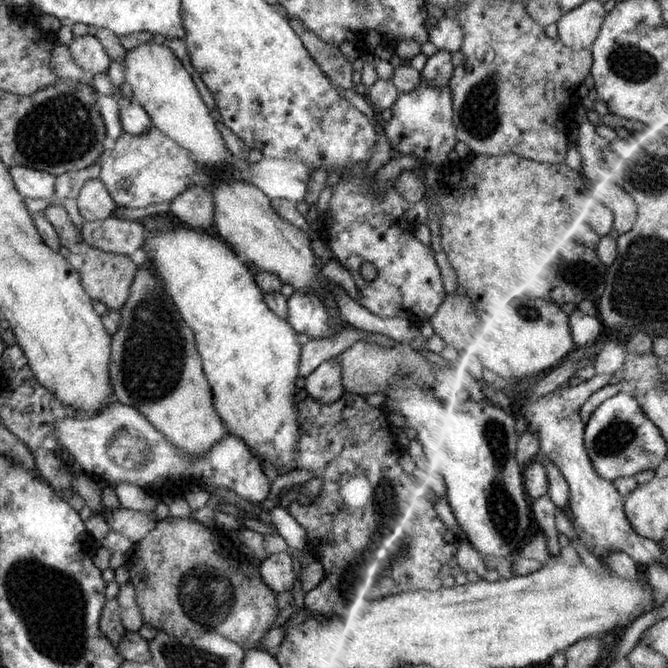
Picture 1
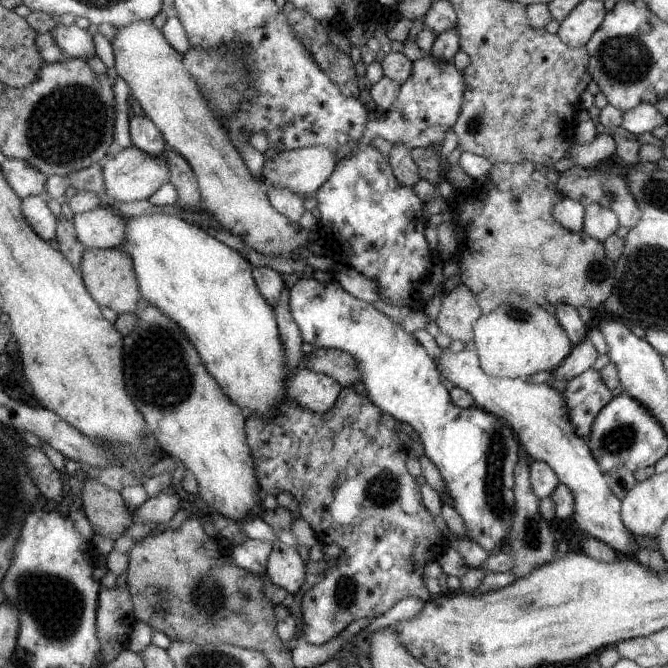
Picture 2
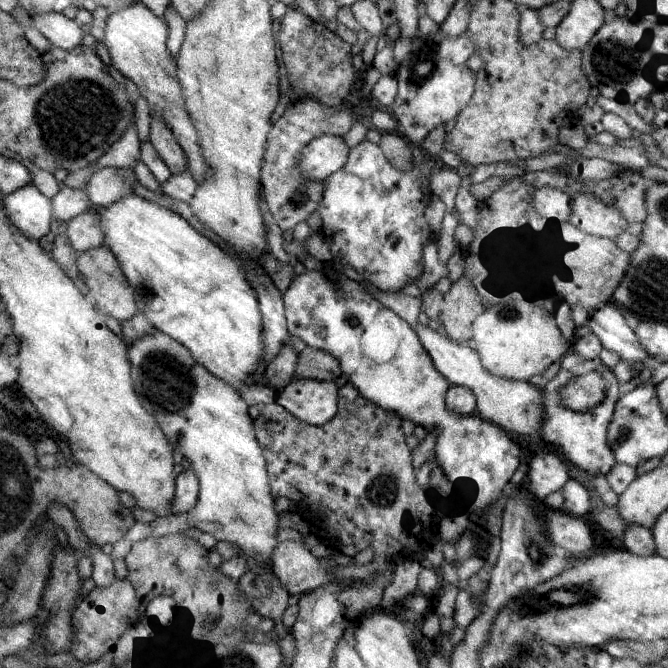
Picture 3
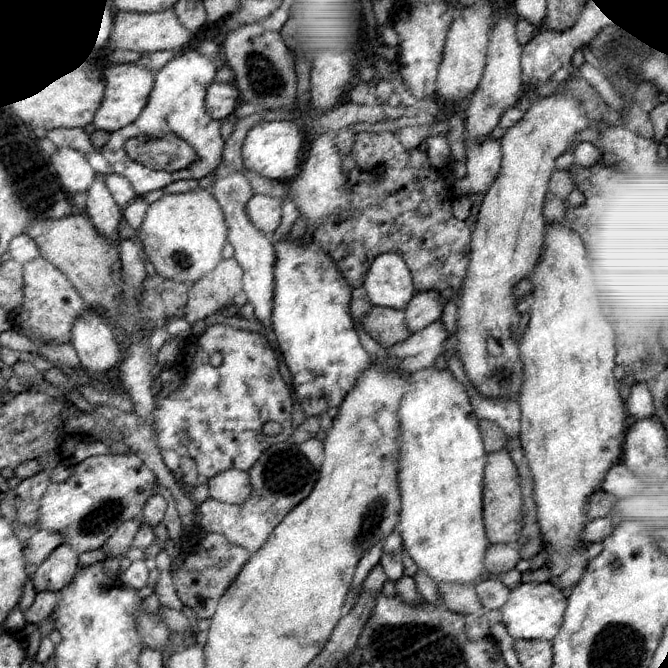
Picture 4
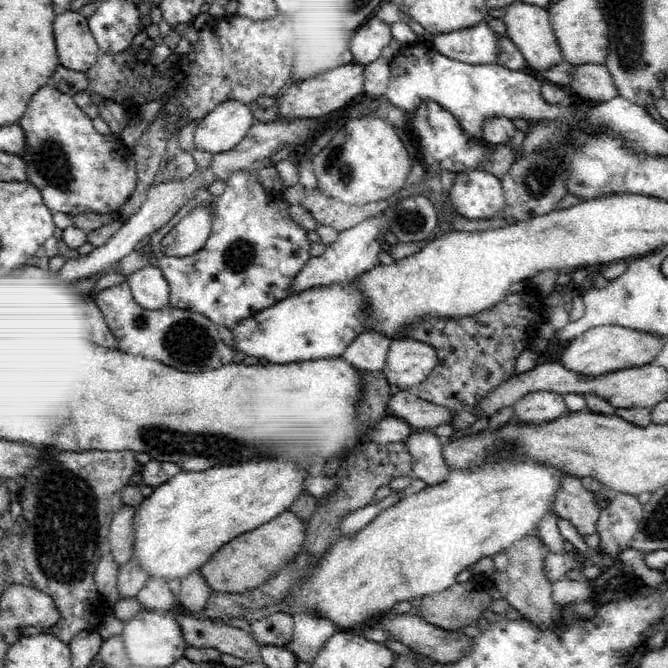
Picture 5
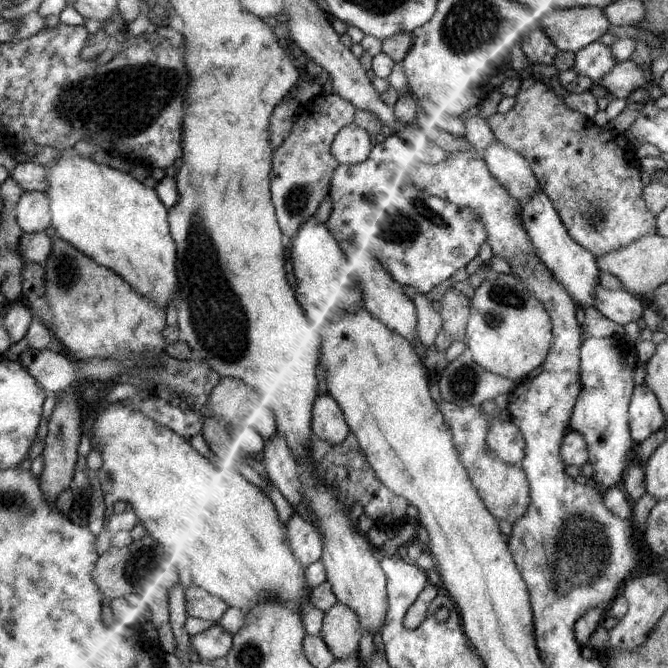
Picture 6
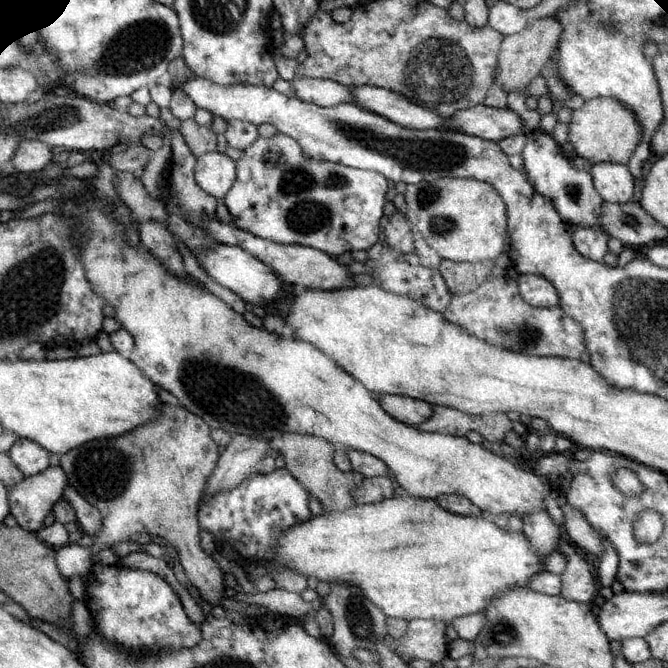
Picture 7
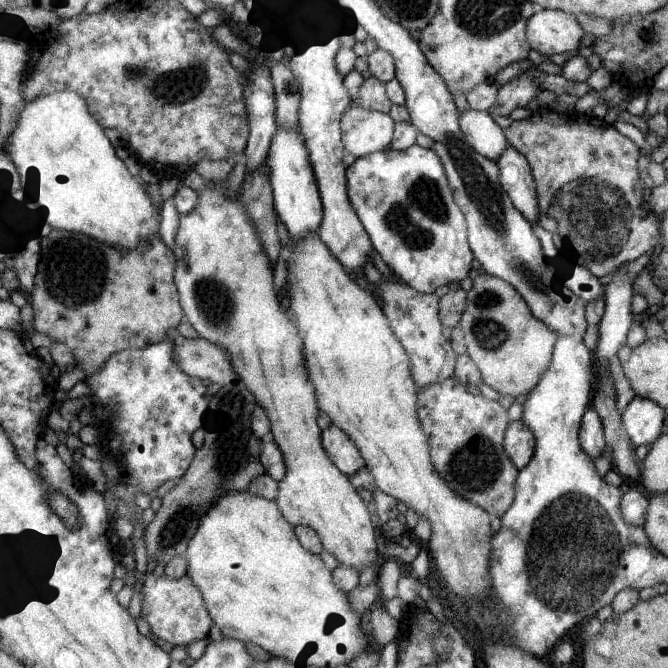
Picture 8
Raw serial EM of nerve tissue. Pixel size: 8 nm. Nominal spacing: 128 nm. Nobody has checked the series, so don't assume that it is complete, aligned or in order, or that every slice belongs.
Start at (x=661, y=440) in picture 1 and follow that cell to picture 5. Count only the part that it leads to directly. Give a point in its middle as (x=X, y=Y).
(x=478, y=45)

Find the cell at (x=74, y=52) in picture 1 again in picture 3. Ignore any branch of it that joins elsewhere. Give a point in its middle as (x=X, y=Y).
(x=65, y=34)

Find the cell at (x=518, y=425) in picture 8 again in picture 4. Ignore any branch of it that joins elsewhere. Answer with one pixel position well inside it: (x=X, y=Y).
(x=272, y=148)

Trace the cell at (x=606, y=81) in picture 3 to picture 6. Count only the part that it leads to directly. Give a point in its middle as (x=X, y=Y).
(x=593, y=62)

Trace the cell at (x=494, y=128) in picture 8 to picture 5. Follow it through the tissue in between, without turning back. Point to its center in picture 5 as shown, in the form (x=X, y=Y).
(x=222, y=129)

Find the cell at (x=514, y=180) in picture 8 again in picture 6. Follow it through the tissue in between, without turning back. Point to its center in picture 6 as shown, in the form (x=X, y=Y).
(x=576, y=269)

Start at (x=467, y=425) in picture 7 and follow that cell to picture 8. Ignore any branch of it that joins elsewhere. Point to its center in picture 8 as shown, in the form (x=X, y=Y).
(x=388, y=509)

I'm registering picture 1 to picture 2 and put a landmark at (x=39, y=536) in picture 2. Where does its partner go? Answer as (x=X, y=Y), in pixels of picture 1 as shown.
(x=37, y=540)

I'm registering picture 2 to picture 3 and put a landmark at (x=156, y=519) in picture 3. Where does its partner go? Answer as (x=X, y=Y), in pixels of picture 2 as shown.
(x=156, y=519)

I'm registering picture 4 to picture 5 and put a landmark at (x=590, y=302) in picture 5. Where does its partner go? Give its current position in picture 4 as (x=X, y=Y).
(x=405, y=86)

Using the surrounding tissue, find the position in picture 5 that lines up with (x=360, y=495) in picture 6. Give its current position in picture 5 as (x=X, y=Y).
(x=501, y=340)

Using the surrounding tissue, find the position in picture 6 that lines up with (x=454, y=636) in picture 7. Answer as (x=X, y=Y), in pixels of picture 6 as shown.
(x=214, y=631)

